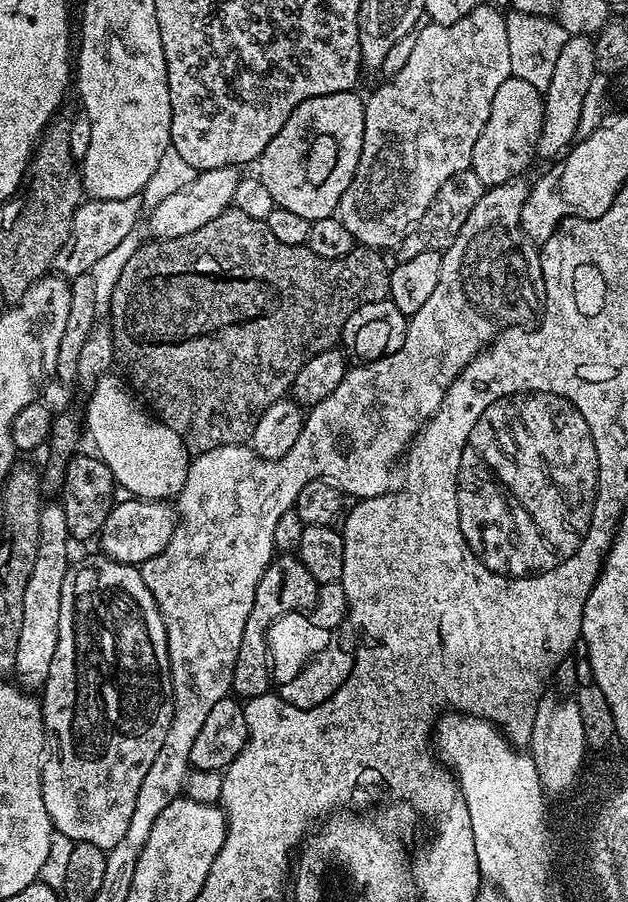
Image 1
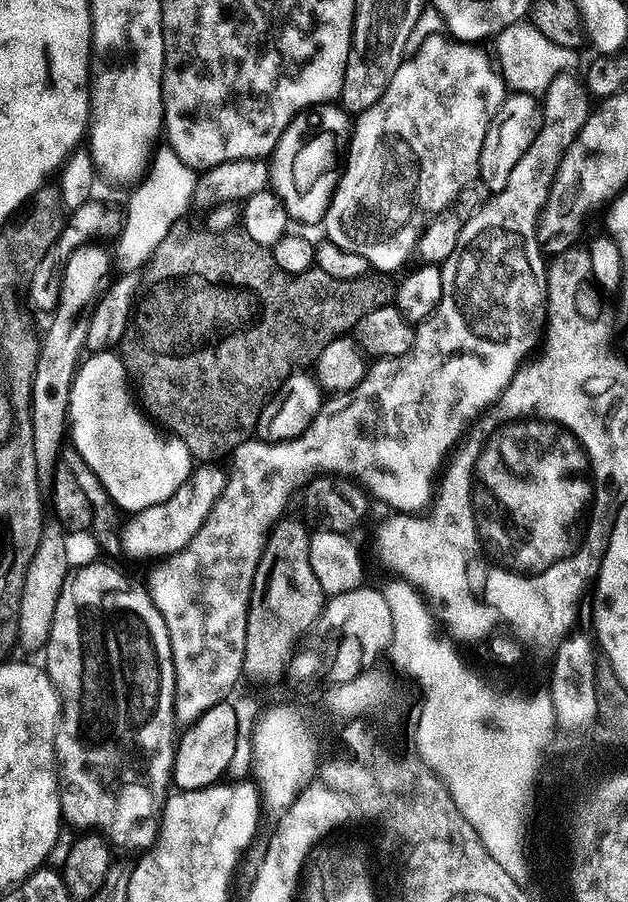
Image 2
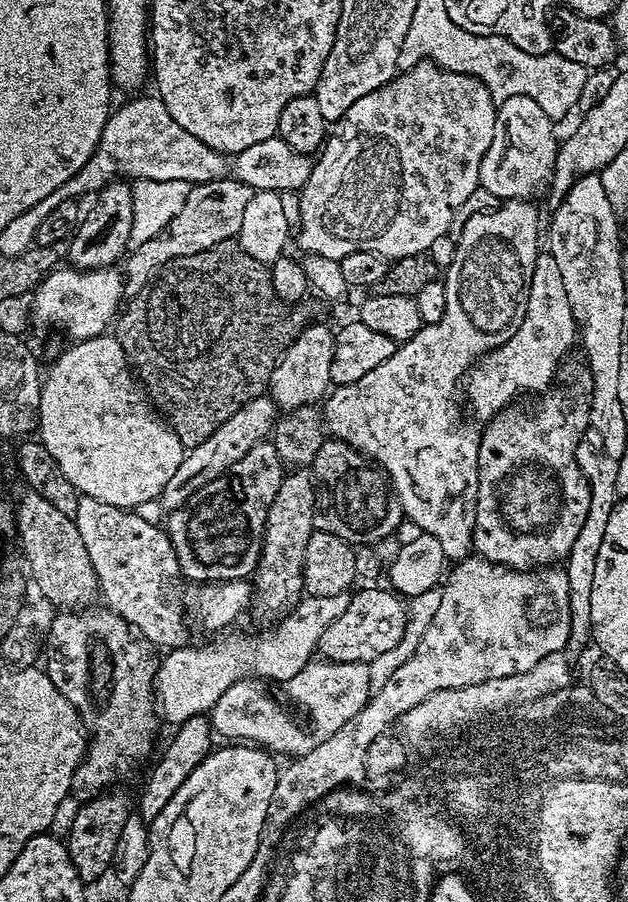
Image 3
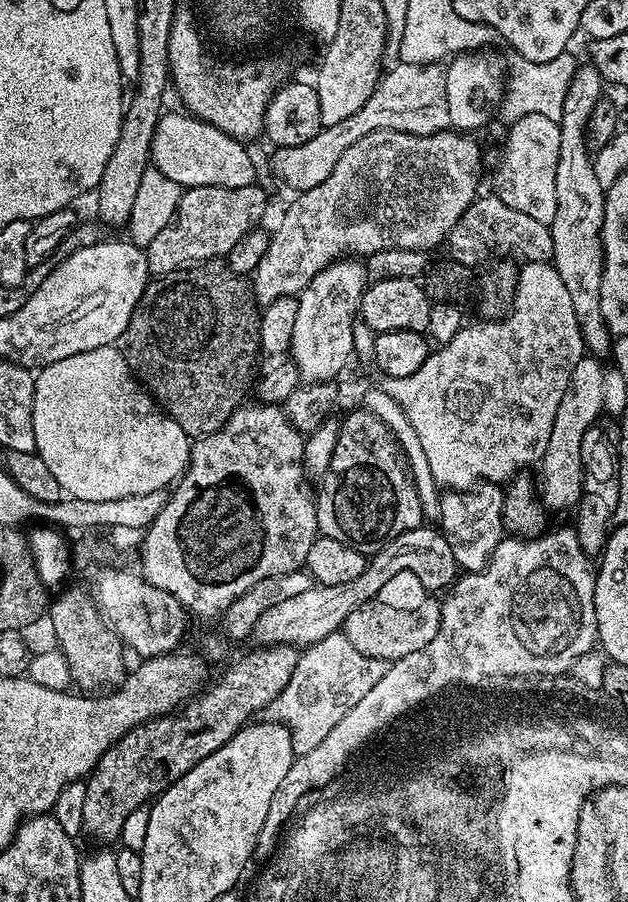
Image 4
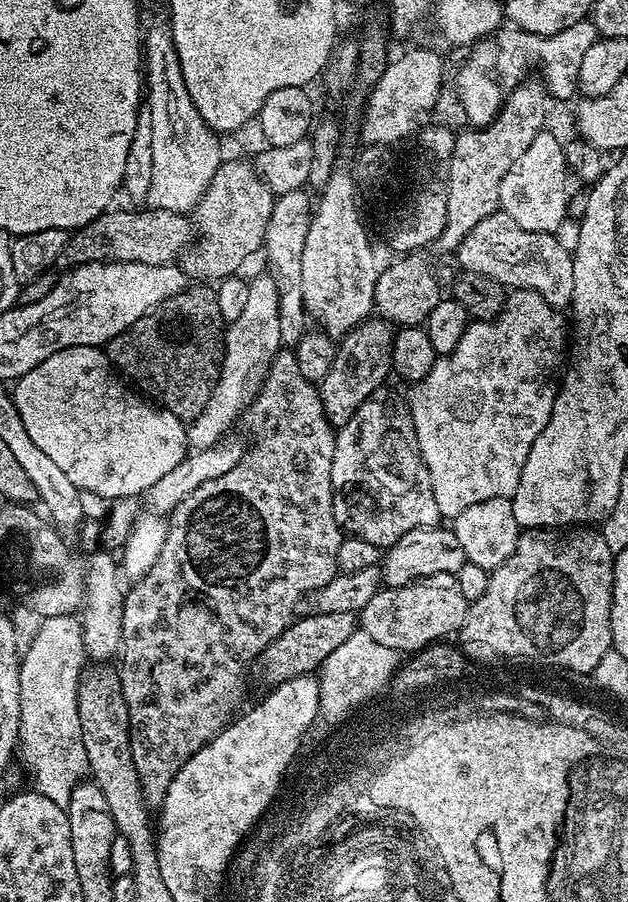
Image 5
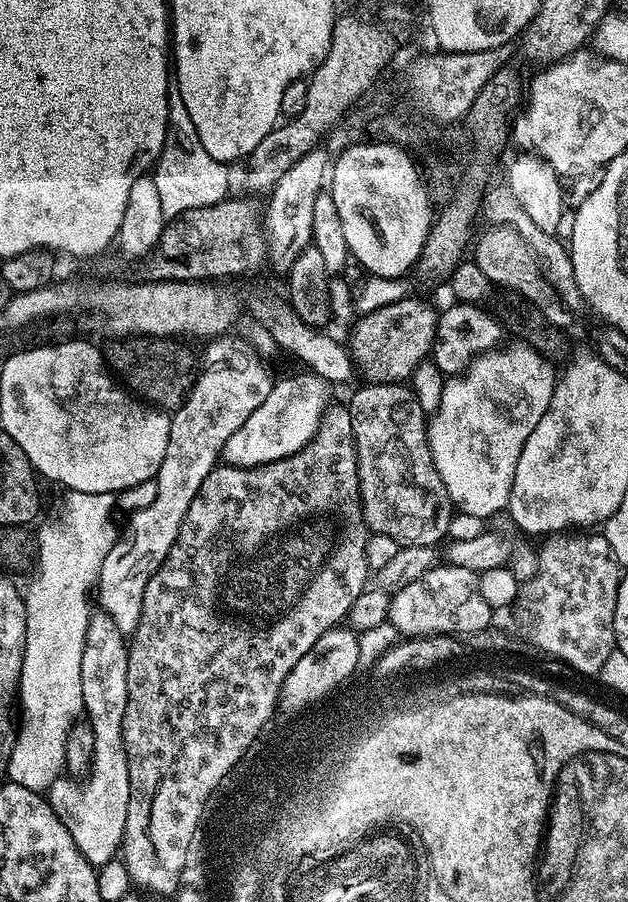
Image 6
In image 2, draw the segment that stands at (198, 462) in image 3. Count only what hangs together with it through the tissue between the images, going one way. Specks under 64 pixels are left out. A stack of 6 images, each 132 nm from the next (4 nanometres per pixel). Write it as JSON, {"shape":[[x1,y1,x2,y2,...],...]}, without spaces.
{"shape":[[204,462,193,467,188,480,182,482,170,498,166,498,160,504,146,506,146,510,141,512,131,513,122,528,123,551,142,556,158,555,158,558,166,558,175,552,181,552,190,542,190,538,198,534,208,511,220,497,220,491,224,489,225,473,219,472,213,464,215,463]]}

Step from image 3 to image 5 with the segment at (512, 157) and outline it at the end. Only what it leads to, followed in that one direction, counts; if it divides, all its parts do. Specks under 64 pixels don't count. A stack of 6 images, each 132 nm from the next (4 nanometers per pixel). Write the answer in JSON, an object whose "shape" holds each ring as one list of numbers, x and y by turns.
{"shape":[[551,130,538,133,530,147,506,170,500,187,499,211,510,214,523,230,559,233,568,216,570,169,564,157,564,144]]}

